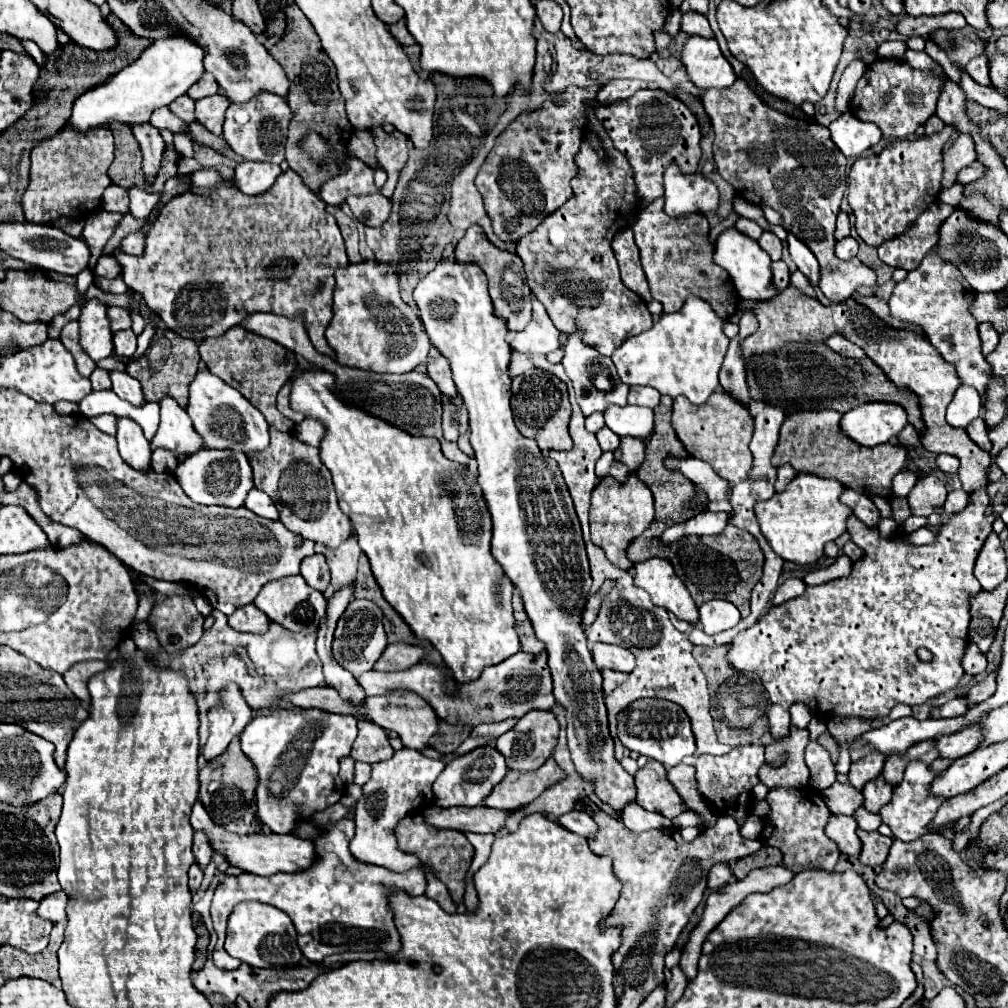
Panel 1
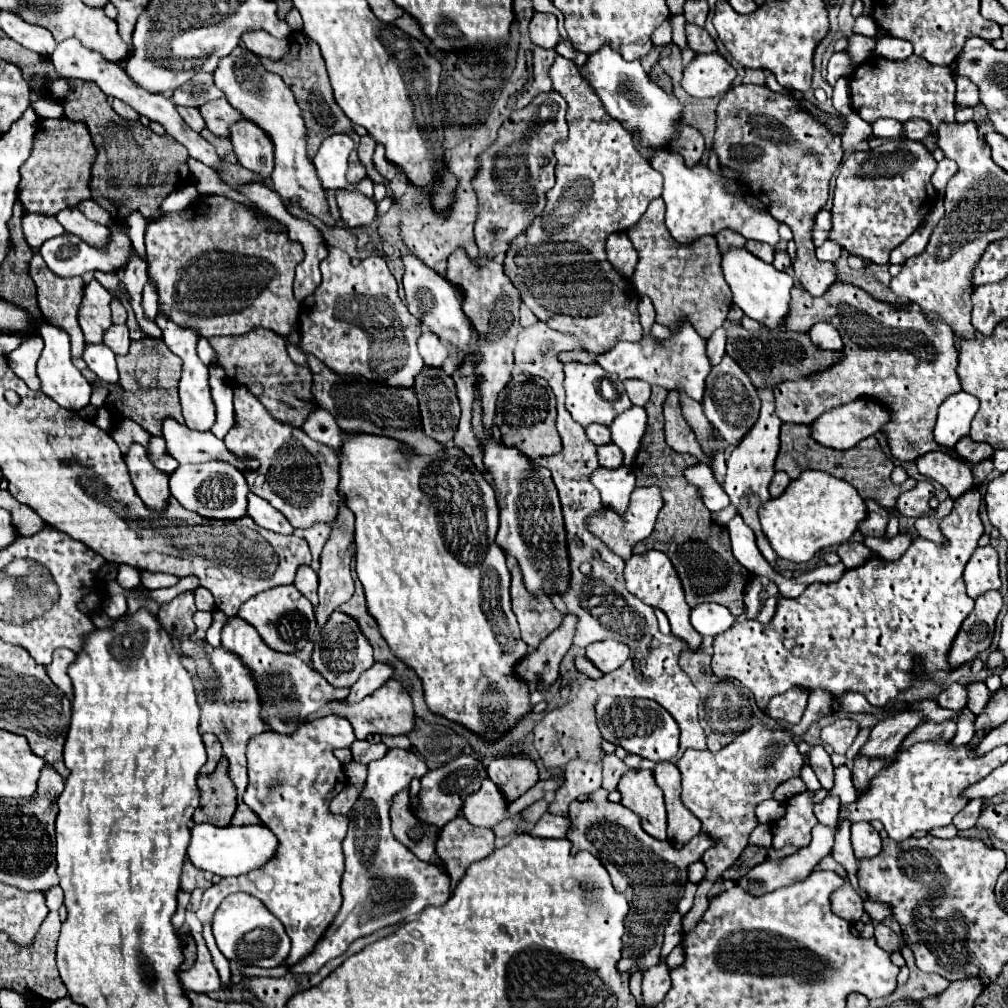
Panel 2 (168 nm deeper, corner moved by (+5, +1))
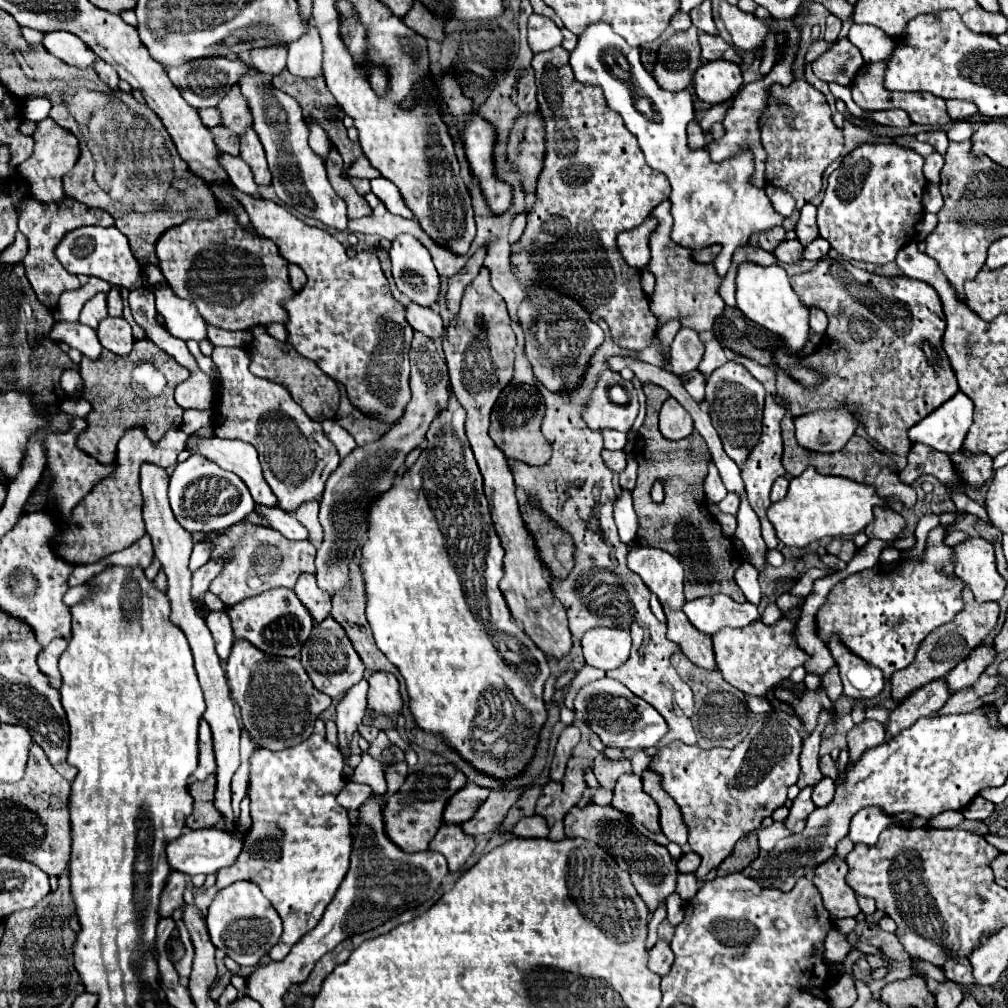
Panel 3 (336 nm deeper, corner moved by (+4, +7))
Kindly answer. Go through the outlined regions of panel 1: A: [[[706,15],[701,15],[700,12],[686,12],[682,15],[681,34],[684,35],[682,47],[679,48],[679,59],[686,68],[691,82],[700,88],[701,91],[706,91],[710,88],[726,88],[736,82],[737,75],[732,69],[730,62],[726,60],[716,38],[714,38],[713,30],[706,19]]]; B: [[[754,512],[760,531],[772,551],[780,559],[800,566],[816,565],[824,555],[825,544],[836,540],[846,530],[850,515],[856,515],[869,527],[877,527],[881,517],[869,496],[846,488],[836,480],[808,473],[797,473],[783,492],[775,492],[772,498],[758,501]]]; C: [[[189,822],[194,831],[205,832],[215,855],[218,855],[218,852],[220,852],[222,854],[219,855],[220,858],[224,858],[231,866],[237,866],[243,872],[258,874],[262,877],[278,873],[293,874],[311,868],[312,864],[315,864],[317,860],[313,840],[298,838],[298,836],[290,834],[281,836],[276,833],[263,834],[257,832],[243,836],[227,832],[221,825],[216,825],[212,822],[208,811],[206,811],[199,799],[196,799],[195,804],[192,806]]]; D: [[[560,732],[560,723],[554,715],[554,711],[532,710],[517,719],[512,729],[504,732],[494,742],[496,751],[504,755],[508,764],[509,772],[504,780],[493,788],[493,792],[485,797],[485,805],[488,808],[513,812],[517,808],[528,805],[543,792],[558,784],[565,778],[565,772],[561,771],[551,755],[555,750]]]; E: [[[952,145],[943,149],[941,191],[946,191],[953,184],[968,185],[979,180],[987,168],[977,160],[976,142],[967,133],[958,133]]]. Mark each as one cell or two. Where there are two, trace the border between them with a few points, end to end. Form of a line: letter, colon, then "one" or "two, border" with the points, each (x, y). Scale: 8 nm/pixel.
A: two, border (684, 36), (687, 34), (699, 34), (713, 37)
B: two, border (844, 486), (839, 499), (853, 513)
C: one
D: two, border (551, 755), (537, 768), (529, 771), (509, 770)
E: two, border (976, 158), (959, 173), (956, 179), (957, 182)

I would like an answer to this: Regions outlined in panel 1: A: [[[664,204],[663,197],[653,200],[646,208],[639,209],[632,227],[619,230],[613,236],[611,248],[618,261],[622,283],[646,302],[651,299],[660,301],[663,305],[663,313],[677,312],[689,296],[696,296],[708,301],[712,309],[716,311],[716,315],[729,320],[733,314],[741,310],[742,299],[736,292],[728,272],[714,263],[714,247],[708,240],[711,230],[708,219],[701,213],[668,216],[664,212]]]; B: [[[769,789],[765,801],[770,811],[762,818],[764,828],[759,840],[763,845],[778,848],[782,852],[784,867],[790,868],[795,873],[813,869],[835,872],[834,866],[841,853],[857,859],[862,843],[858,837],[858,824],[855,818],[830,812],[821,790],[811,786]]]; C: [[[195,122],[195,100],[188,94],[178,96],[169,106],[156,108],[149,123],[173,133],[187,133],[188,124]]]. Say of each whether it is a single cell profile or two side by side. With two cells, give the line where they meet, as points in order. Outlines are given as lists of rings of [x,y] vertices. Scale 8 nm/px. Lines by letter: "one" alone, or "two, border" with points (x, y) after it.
A: two, border (632, 227), (635, 246), (639, 252), (641, 267), (648, 282), (651, 298)
B: two, border (832, 813), (827, 820), (824, 833), (841, 852)
C: two, border (166, 107), (177, 116), (187, 124)

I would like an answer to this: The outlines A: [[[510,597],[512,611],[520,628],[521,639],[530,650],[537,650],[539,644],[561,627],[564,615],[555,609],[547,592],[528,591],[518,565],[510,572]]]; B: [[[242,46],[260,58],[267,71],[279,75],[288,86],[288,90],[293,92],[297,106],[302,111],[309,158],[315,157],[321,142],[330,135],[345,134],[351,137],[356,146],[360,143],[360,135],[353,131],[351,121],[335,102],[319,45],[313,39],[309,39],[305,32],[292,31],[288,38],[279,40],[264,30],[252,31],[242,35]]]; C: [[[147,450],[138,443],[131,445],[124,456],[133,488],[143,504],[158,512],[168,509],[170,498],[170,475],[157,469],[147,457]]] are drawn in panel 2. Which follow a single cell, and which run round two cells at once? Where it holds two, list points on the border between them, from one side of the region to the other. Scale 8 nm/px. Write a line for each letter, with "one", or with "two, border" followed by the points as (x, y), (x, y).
A: one
B: two, border (288, 38), (289, 50), (282, 58), (260, 58)
C: one

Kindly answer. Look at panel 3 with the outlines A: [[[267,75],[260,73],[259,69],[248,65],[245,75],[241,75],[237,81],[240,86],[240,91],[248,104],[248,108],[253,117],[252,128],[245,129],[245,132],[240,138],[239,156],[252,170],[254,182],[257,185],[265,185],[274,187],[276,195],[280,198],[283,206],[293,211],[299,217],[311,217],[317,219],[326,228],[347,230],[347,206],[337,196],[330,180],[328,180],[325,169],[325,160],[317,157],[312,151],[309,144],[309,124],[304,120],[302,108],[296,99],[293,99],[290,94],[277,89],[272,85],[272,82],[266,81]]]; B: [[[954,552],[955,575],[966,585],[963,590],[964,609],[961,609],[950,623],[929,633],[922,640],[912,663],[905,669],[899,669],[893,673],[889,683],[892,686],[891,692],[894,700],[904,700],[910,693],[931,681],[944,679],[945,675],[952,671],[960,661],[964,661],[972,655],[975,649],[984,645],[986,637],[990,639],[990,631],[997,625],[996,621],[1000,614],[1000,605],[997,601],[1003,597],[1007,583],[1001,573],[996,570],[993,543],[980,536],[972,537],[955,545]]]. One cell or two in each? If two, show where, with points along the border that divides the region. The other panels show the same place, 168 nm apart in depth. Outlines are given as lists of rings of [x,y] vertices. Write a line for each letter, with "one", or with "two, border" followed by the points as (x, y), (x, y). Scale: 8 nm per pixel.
A: two, border (253, 127), (265, 153), (271, 183)
B: two, border (966, 586), (980, 602), (986, 600), (996, 601)

